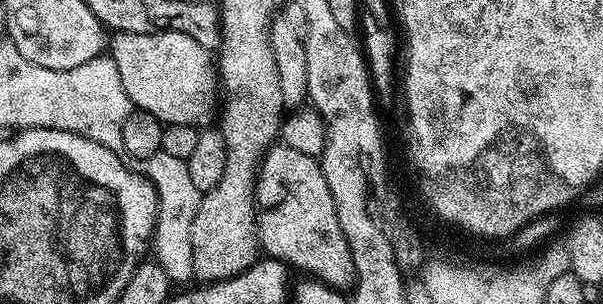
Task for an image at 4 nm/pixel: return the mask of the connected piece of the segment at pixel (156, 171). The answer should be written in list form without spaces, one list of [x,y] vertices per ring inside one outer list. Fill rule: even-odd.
[[[158,153],[143,159],[142,173],[156,187],[158,209],[154,235],[154,260],[166,272],[169,283],[193,281],[194,248],[190,244],[190,227],[194,224],[194,215],[198,213],[202,192],[192,182],[188,163],[174,156]]]

